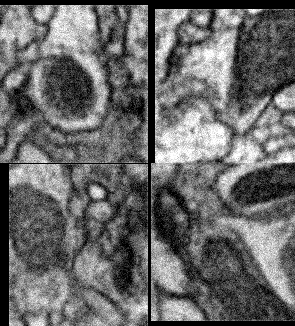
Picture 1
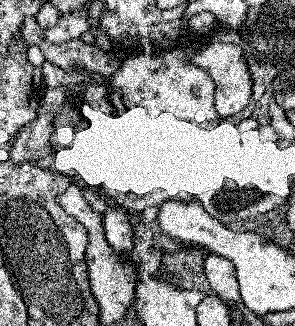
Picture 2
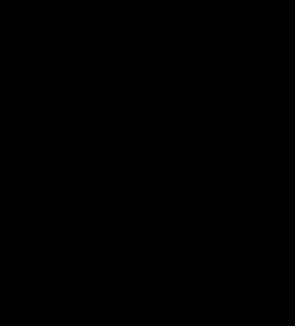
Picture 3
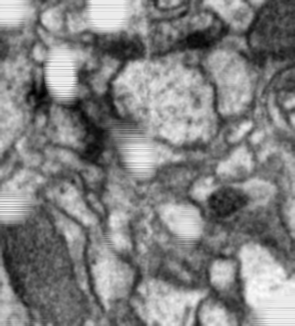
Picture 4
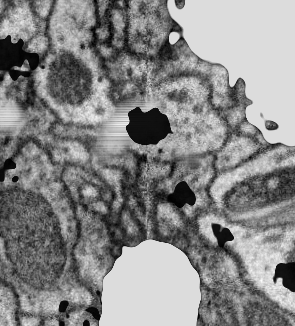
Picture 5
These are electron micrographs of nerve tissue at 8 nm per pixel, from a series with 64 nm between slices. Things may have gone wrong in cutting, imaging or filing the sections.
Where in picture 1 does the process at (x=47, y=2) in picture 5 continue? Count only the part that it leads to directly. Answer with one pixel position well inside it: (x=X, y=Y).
(x=41, y=14)

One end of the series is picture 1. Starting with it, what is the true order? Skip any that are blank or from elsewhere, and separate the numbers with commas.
1, 5, 2, 4

